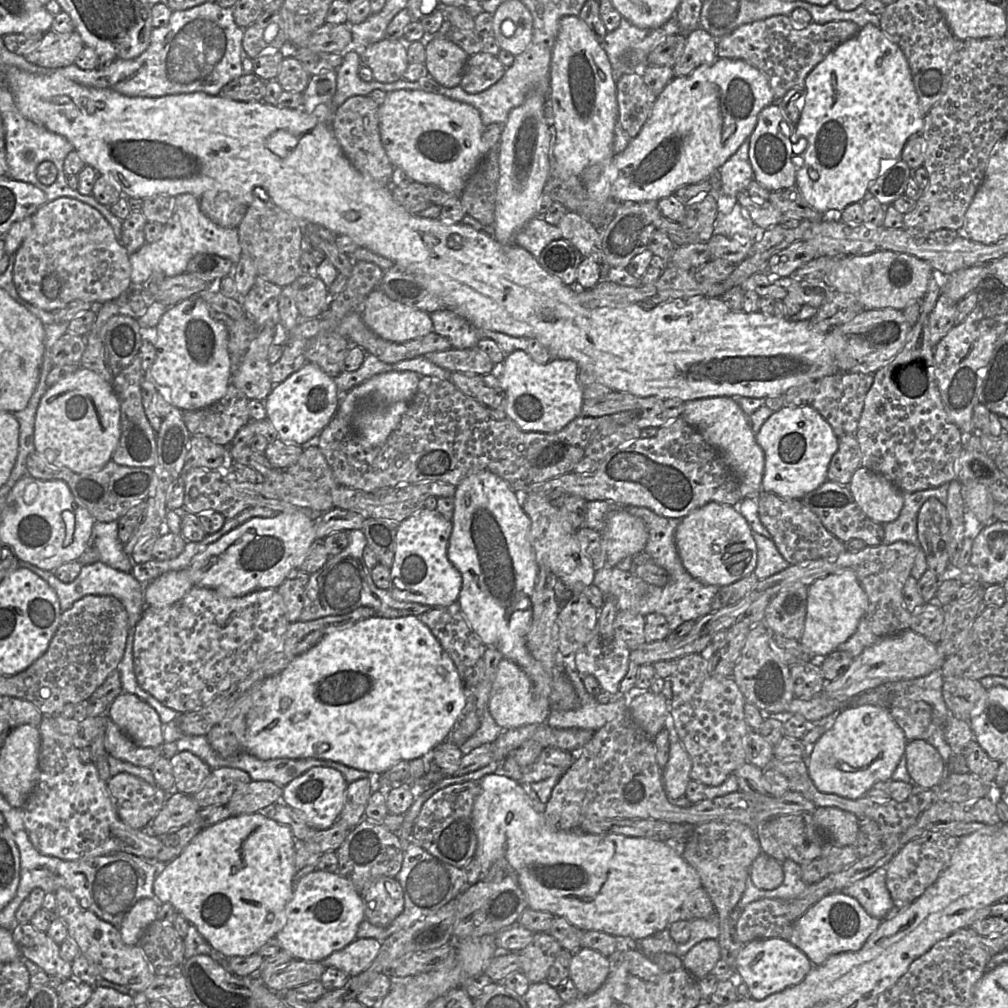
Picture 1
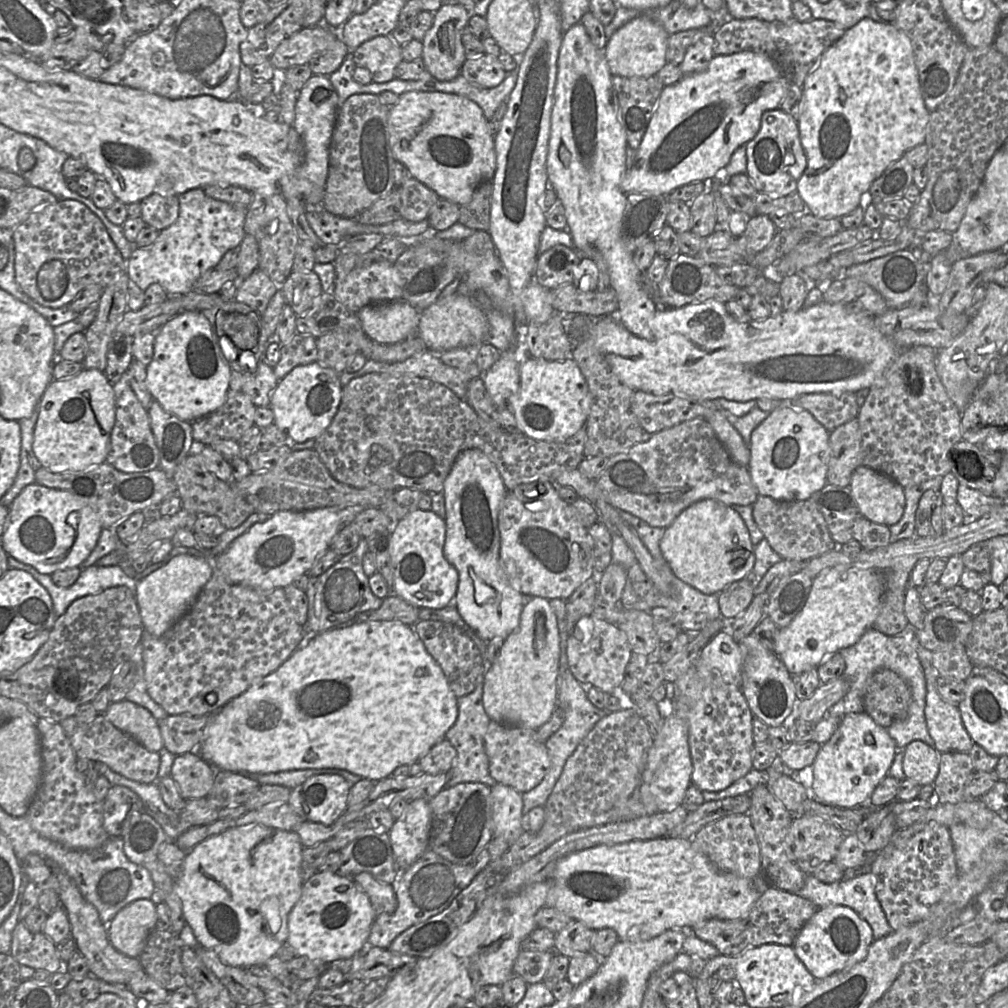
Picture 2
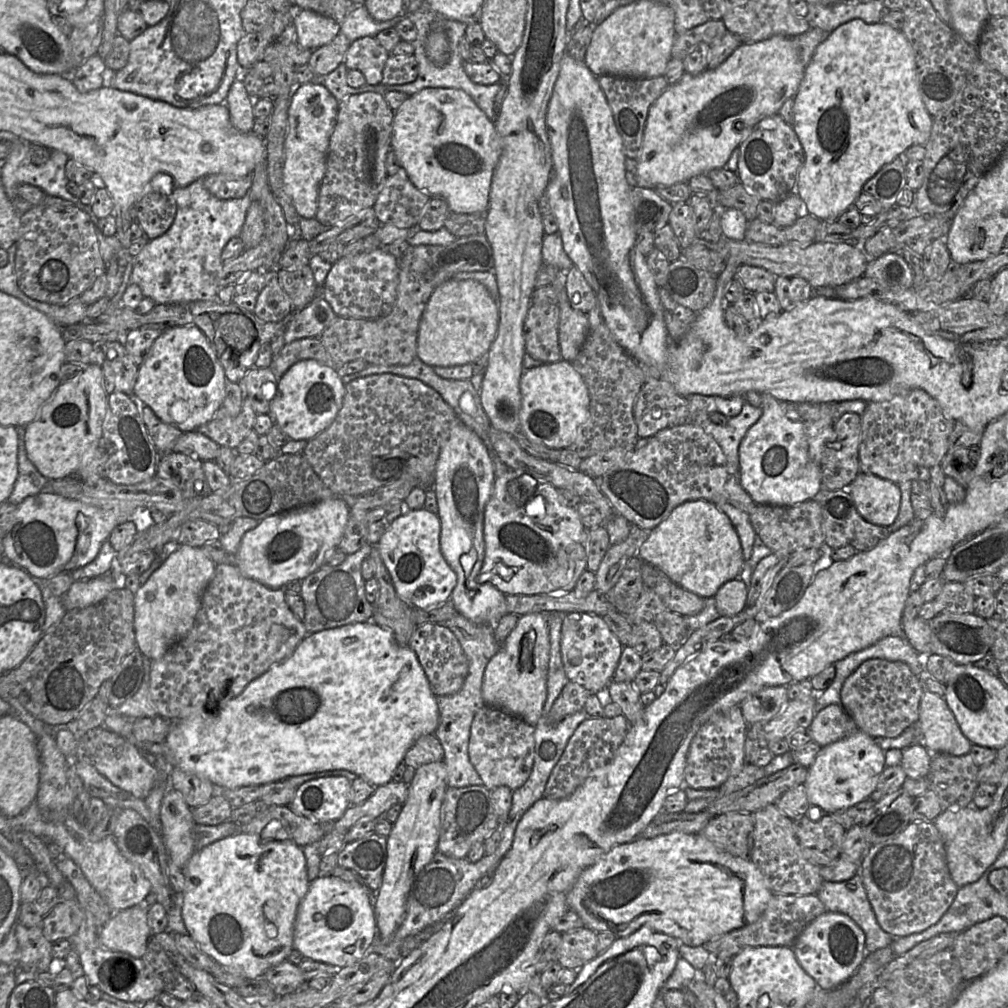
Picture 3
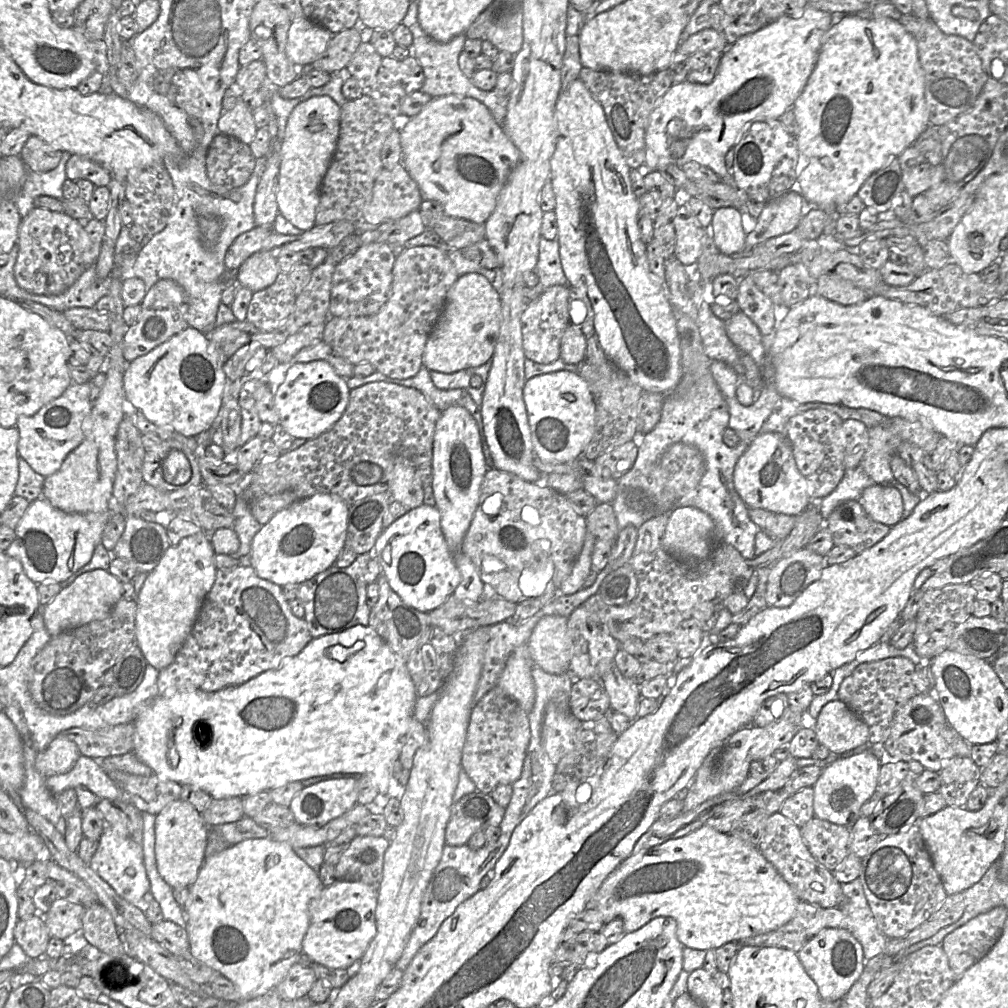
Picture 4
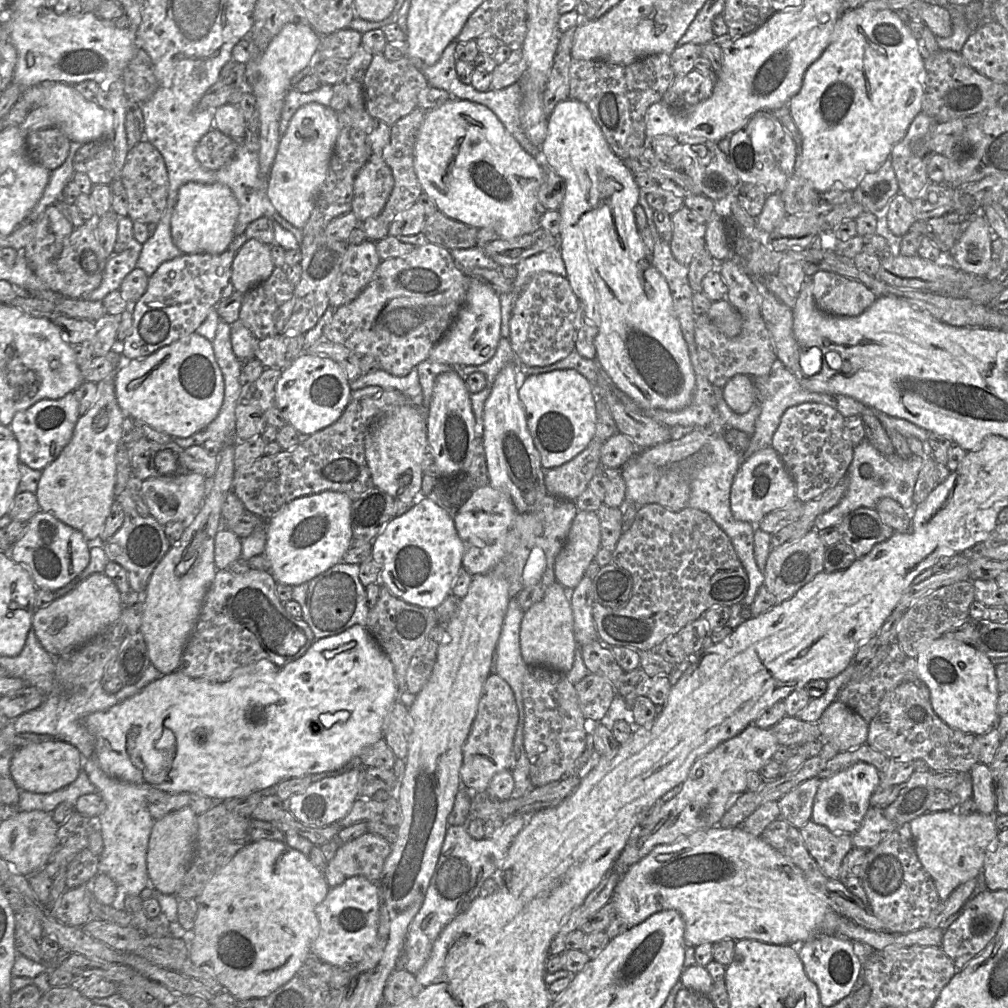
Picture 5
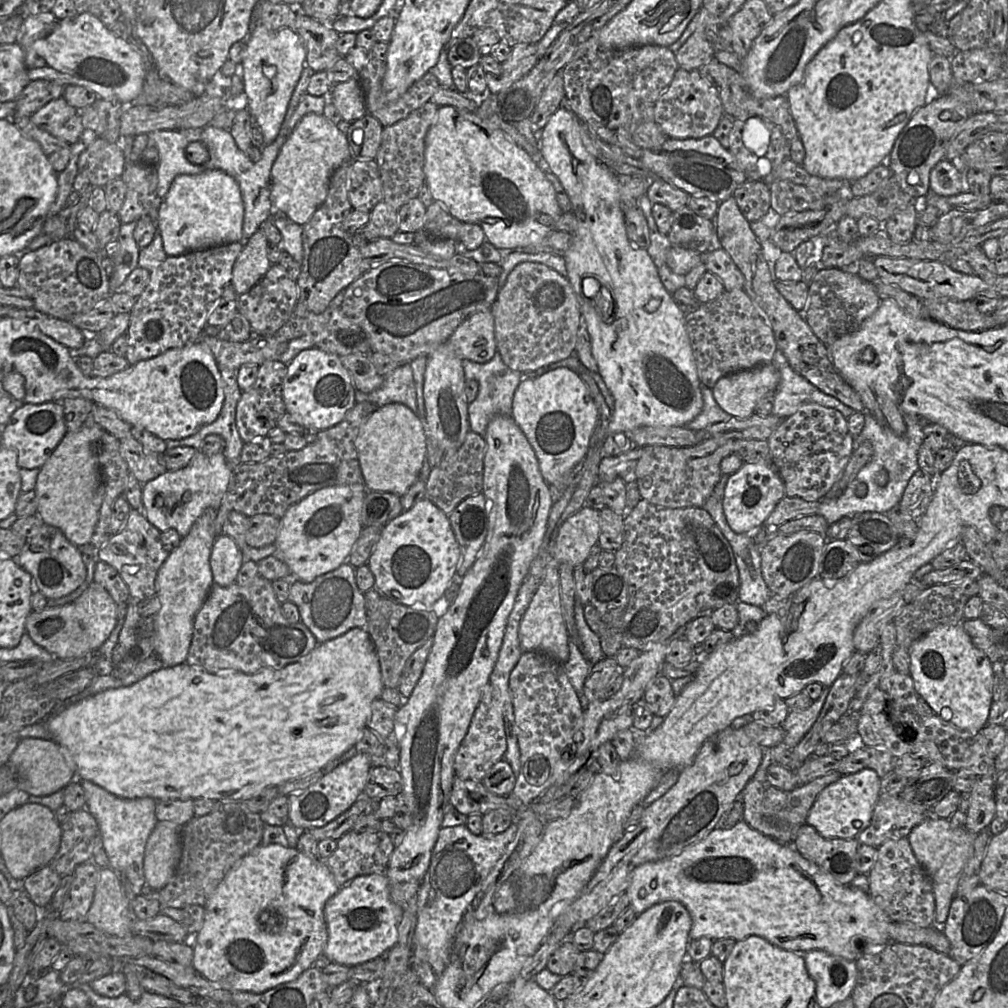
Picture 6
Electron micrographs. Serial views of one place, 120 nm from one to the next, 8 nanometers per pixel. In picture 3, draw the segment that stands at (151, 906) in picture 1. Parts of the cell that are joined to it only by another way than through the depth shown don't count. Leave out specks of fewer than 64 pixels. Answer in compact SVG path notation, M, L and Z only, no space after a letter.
M144 899L139 905L112 913L99 934L100 942L110 950L143 958L153 935L147 921L149 907Z

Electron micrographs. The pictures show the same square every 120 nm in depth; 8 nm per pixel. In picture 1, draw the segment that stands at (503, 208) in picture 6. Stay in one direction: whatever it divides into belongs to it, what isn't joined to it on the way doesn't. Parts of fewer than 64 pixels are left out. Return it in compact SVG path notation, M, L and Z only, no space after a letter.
M395 90L387 92L378 113L384 150L394 168L403 169L412 181L432 185L459 196L471 174L488 153L482 140L485 126L479 111L470 104L421 90Z

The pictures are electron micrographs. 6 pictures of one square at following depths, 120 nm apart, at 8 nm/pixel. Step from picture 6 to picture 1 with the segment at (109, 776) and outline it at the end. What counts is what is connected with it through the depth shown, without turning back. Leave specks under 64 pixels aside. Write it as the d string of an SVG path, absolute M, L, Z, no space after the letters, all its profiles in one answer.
M414 615L399 618L373 616L328 633L314 647L291 661L283 671L262 682L260 698L247 715L244 751L261 760L278 758L331 760L366 771L375 778L402 760L429 758L433 749L449 737L464 712L466 702L467 689L454 662L426 624Z

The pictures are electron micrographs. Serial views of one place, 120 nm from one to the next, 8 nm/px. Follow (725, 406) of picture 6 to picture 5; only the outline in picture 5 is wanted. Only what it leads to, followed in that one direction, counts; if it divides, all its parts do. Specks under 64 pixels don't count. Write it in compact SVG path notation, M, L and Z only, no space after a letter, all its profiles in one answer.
M738 374L732 377L723 387L723 398L737 414L747 413L754 405L755 386L752 377Z

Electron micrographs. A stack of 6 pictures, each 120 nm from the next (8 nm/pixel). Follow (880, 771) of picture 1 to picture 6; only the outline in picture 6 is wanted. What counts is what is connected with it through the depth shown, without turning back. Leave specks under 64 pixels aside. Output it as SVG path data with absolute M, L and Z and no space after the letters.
M871 769L842 775L839 780L819 793L805 823L814 827L826 839L856 838L870 825L875 806L880 798L880 780L877 773Z

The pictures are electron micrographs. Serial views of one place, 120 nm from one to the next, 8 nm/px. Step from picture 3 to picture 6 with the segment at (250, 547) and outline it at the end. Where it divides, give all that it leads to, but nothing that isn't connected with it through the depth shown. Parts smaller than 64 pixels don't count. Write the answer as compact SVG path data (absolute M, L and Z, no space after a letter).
M360 484L324 487L288 508L280 518L273 556L289 567L295 580L310 583L346 562L357 541L362 524L362 508L367 493Z

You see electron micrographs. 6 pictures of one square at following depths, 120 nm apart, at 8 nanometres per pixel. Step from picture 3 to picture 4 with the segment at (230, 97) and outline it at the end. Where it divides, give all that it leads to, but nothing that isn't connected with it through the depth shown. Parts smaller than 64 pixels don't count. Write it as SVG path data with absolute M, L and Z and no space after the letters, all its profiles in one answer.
M240 98L232 109L221 114L217 126L219 132L233 136L247 145L252 142L258 129L252 111Z

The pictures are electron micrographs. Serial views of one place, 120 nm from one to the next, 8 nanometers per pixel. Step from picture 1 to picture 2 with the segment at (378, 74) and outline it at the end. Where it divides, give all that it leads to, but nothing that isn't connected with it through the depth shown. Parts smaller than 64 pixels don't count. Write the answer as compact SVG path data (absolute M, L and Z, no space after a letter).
M390 35L376 36L354 50L354 62L370 71L373 82L385 83L395 78L395 69L403 60L401 48Z

